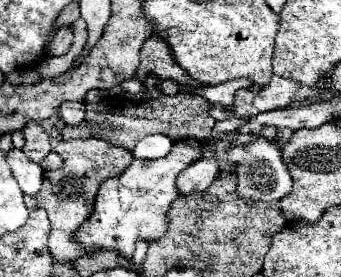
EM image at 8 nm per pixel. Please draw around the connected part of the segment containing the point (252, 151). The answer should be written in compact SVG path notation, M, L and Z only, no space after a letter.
M256 136L248 146L232 146L228 156L236 162L238 174L238 194L244 200L282 200L292 188L292 176L288 176L288 168L284 168L280 148L274 142Z

